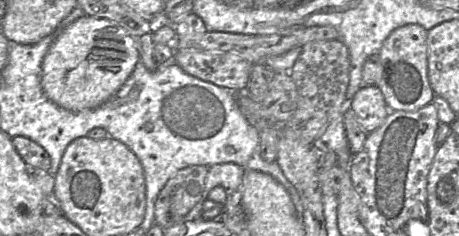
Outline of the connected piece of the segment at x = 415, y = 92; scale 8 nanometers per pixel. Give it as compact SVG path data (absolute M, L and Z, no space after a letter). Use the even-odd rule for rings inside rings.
M407 24L393 30L379 51L380 79L376 86L381 90L389 111L415 111L432 102L434 92L428 80L427 30L418 24Z

